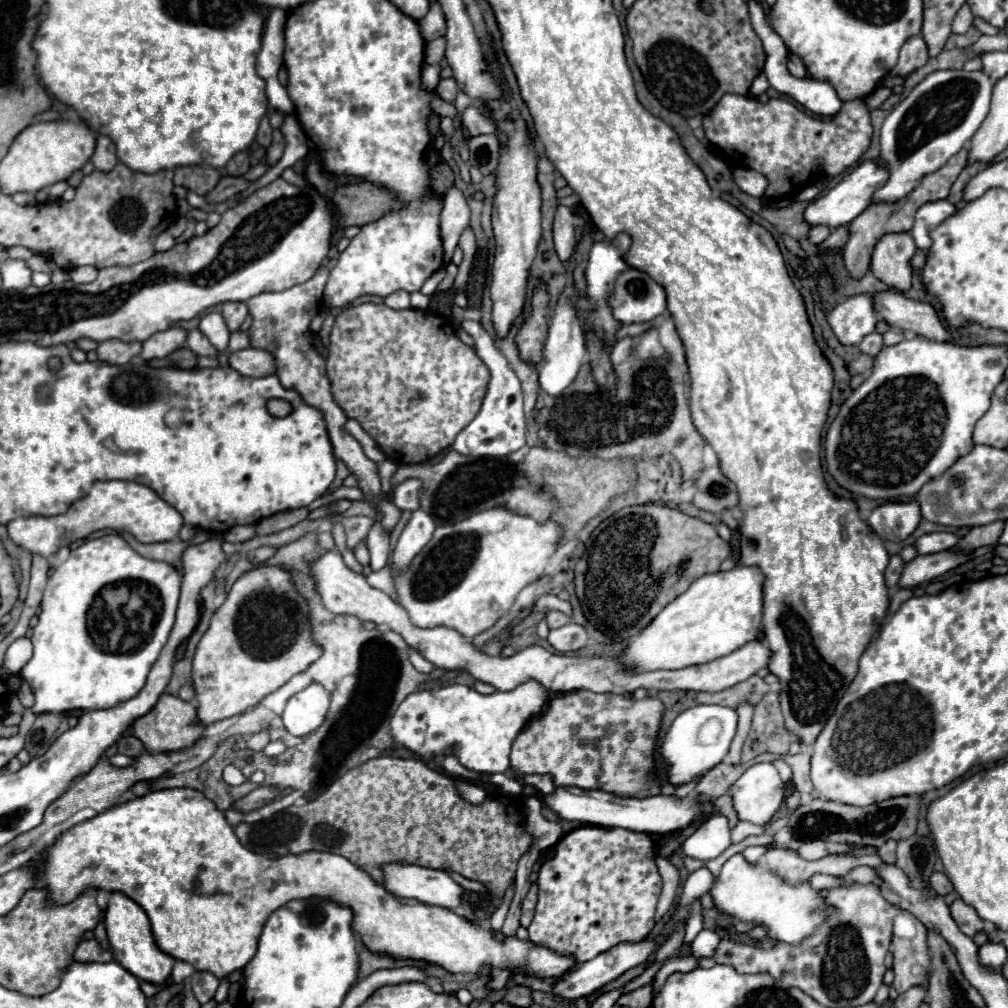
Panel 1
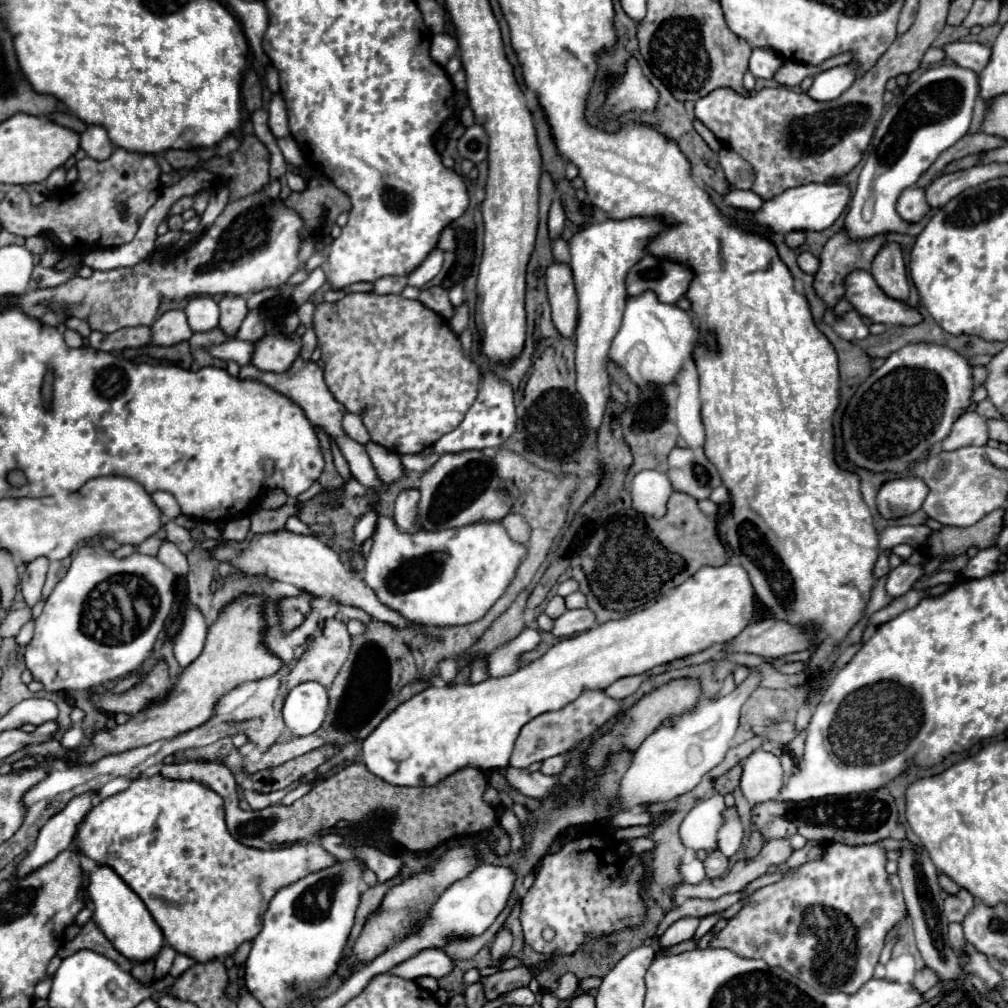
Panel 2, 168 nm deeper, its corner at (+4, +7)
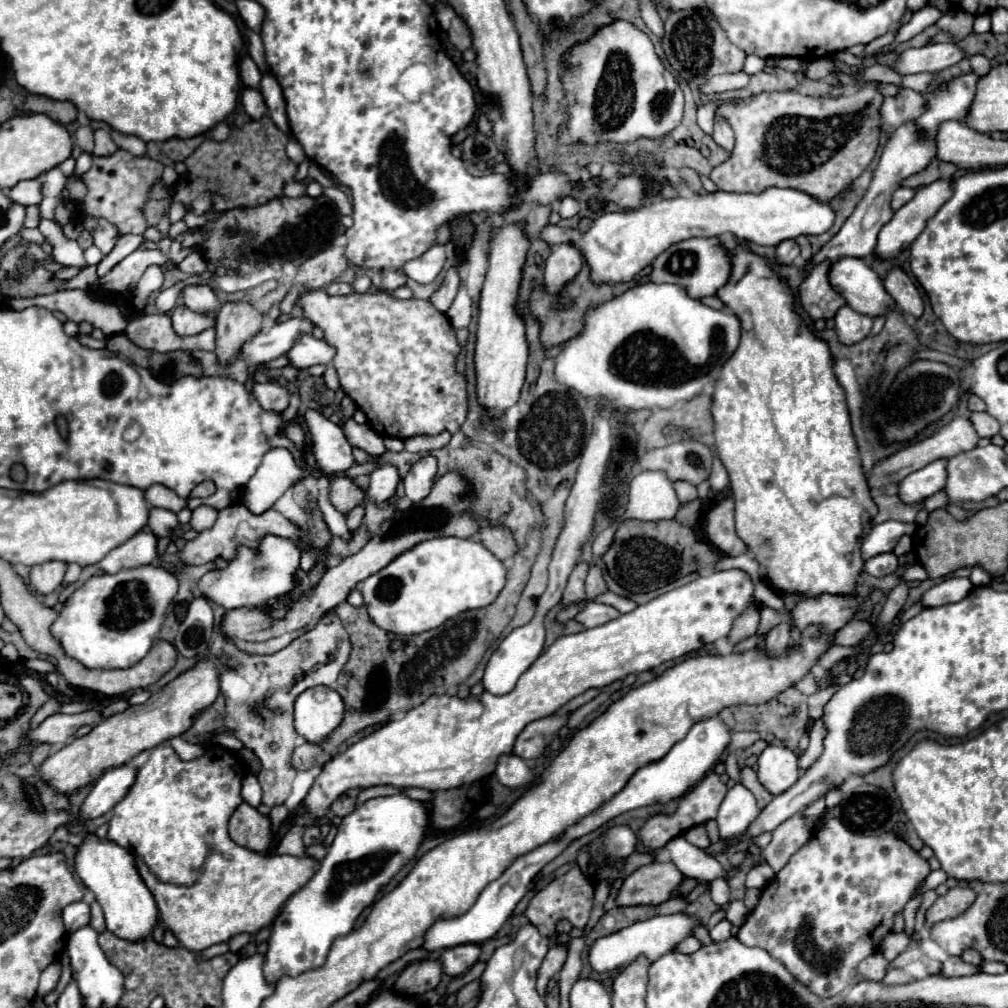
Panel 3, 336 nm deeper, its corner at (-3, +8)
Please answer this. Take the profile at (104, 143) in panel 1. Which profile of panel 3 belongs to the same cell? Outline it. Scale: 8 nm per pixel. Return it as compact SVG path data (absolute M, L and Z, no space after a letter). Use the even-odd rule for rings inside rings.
M97 130L95 132L95 156L109 156L111 152L117 150L117 144L111 140L109 130Z

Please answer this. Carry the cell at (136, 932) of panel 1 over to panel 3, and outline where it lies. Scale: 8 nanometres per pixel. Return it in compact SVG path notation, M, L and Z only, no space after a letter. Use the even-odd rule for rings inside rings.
M89 834L77 850L75 872L83 880L83 884L95 894L99 906L103 908L107 930L129 942L147 940L151 936L153 928L159 922L159 912L151 892L147 890L135 868L135 858L129 850Z

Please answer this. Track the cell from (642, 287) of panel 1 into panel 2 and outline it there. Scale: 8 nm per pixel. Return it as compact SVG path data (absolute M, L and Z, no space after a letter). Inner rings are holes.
M646 253L644 259L636 263L628 273L626 289L630 297L644 291L654 291L660 301L676 303L686 295L694 275L696 273L686 263L660 259L652 253Z

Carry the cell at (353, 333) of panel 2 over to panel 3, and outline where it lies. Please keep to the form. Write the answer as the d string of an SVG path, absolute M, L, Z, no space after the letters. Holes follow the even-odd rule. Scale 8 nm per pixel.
M325 290L305 292L297 300L305 318L319 326L325 342L335 348L333 366L337 370L343 392L365 412L369 426L381 436L413 438L437 436L441 432L459 432L469 412L467 380L457 372L455 360L459 356L459 342L455 330L445 314L441 314L429 300L399 300L385 292L365 292L349 296L329 296Z

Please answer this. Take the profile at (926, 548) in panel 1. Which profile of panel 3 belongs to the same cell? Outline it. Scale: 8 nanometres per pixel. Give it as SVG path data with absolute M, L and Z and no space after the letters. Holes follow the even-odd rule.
M887 520L883 524L875 524L869 532L869 536L865 536L863 540L863 560L869 560L877 554L883 552L891 552L897 542L901 540L901 536L913 536L915 532L915 524L905 524L905 522L897 522L897 520Z

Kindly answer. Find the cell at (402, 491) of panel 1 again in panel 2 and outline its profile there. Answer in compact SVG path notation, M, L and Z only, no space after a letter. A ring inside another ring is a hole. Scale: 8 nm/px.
M368 441L364 447L368 451L368 457L370 457L370 461L372 461L378 477L384 483L392 483L398 477L402 477L402 463L400 463L400 457L396 453L388 451L382 445L376 445L372 441Z

